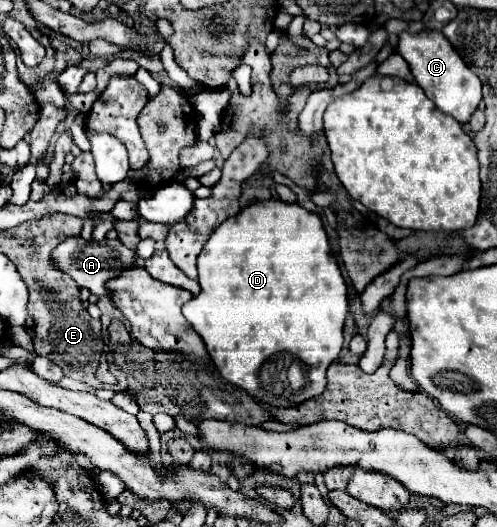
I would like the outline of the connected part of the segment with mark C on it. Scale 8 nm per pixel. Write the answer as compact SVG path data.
M441 31L401 33L397 53L409 63L415 83L425 91L425 95L443 113L455 117L463 127L467 127L473 111L481 101L481 81L471 69L467 69L467 65L463 65L463 59L455 53L447 37L443 37Z

